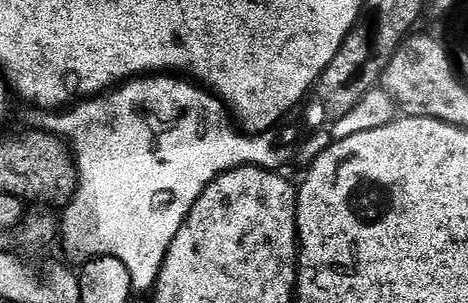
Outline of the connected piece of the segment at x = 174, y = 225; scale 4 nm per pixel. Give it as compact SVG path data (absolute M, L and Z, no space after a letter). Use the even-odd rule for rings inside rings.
M147 74L133 80L127 80L97 96L83 98L61 110L55 111L48 124L49 131L70 145L74 153L74 162L78 165L78 189L74 197L65 205L62 216L62 248L66 251L65 259L85 262L93 260L95 256L116 258L120 262L131 266L137 264L154 264L161 266L168 254L168 246L172 246L172 238L176 238L176 230L188 218L192 206L196 206L196 198L204 194L206 187L217 176L233 168L247 166L262 166L267 163L266 155L270 152L267 137L262 134L247 134L241 131L232 119L231 109L227 108L209 88L195 82L190 78L183 78L178 74Z

